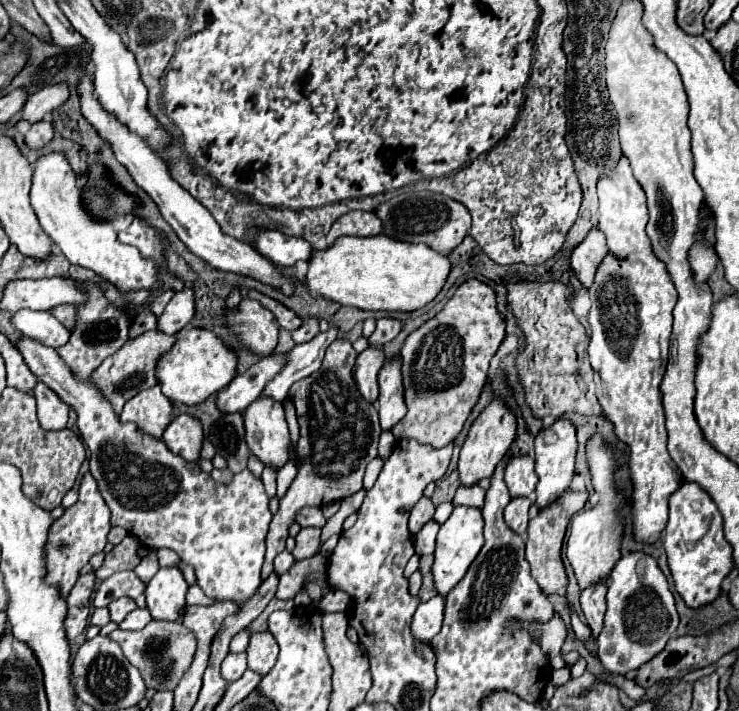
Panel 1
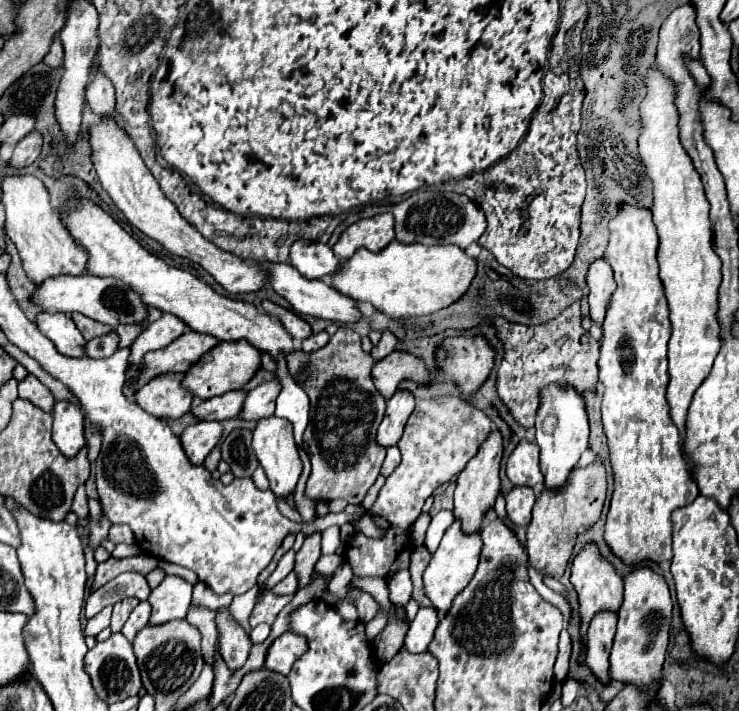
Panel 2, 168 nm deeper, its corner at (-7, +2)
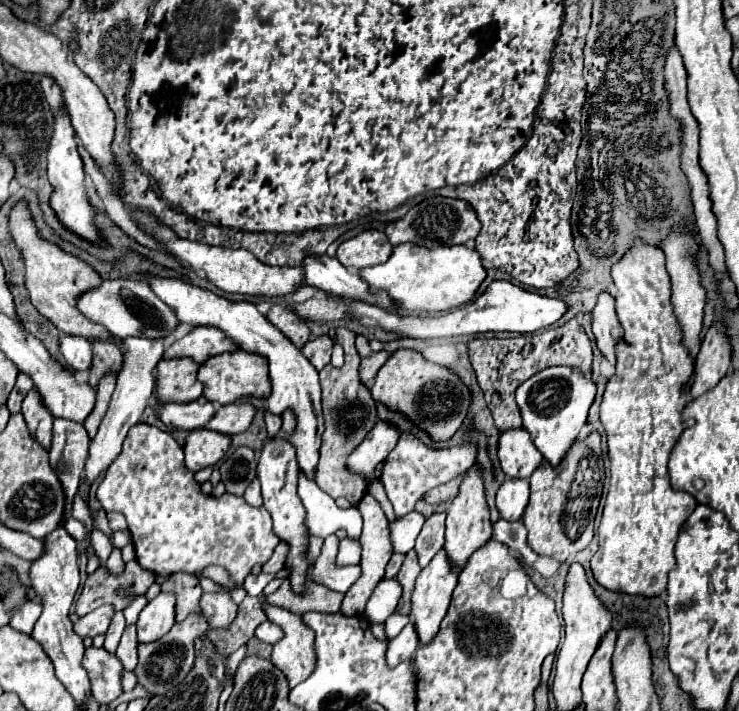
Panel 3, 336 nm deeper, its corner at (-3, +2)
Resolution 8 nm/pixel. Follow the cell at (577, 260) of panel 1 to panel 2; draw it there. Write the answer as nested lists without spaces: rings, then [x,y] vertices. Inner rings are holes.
[[[595,260],[587,272],[587,286],[589,286],[589,306],[591,318],[601,328],[605,320],[605,312],[609,306],[609,296],[615,292],[613,270],[605,260]]]

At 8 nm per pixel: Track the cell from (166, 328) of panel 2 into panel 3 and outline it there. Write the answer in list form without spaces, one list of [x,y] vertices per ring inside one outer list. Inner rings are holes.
[[[129,336],[123,340],[123,366],[117,376],[117,388],[111,396],[109,410],[99,426],[97,436],[91,440],[89,458],[85,464],[85,478],[91,484],[101,472],[105,472],[107,464],[115,460],[117,452],[121,452],[121,444],[133,424],[139,422],[143,410],[147,408],[147,398],[153,394],[153,370],[163,356],[165,338],[143,338],[143,336]]]

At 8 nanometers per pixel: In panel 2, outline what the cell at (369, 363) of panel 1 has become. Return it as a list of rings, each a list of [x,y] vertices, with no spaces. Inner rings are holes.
[[[395,350],[391,352],[391,356],[383,358],[381,362],[375,362],[373,382],[385,398],[393,396],[403,380],[417,382],[419,386],[429,386],[433,382],[425,362],[409,352]]]

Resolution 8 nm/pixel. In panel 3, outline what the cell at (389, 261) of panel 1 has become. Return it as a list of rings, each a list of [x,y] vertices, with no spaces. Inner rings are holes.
[[[405,242],[393,248],[385,264],[361,268],[359,276],[369,284],[371,294],[383,290],[397,304],[397,308],[401,308],[401,312],[421,316],[453,310],[469,302],[487,274],[481,266],[479,254],[467,246],[441,246],[437,250],[429,250],[425,246]]]

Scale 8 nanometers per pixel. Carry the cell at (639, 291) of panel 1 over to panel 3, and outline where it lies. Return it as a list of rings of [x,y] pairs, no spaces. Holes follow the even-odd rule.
[[[633,238],[629,250],[619,262],[611,266],[611,278],[617,288],[615,308],[617,318],[625,330],[625,336],[617,342],[617,370],[609,378],[601,400],[601,424],[607,432],[607,456],[611,462],[611,486],[607,492],[603,518],[599,524],[599,550],[591,558],[591,570],[599,584],[609,590],[623,590],[627,594],[659,596],[667,588],[667,572],[675,568],[673,546],[677,542],[679,526],[689,518],[697,500],[683,490],[671,486],[667,460],[673,444],[685,430],[681,420],[681,408],[687,404],[687,396],[681,394],[681,386],[693,374],[693,362],[687,350],[681,346],[679,328],[673,316],[669,276],[665,272],[665,256],[659,248],[649,246],[641,238]]]

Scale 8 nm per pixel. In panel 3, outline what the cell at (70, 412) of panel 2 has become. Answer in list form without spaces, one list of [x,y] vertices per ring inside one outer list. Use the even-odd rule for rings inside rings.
[[[55,418],[49,458],[65,488],[67,496],[65,518],[69,518],[69,504],[73,502],[73,496],[79,488],[79,480],[83,476],[87,448],[89,448],[89,436],[83,424],[65,418]]]

